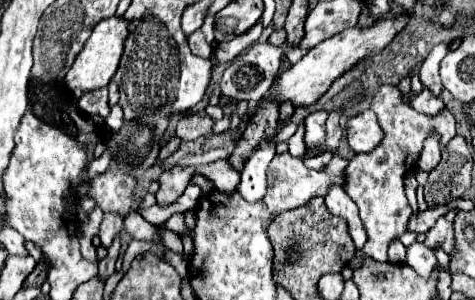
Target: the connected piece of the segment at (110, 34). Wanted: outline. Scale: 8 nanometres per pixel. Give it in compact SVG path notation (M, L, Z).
M111 16L111 18L105 18L99 24L95 24L93 34L89 36L83 50L75 58L75 64L69 68L69 72L65 76L67 88L89 92L89 90L97 90L97 88L107 86L119 66L119 58L123 54L123 46L125 46L127 36L129 36L129 22L125 18Z

